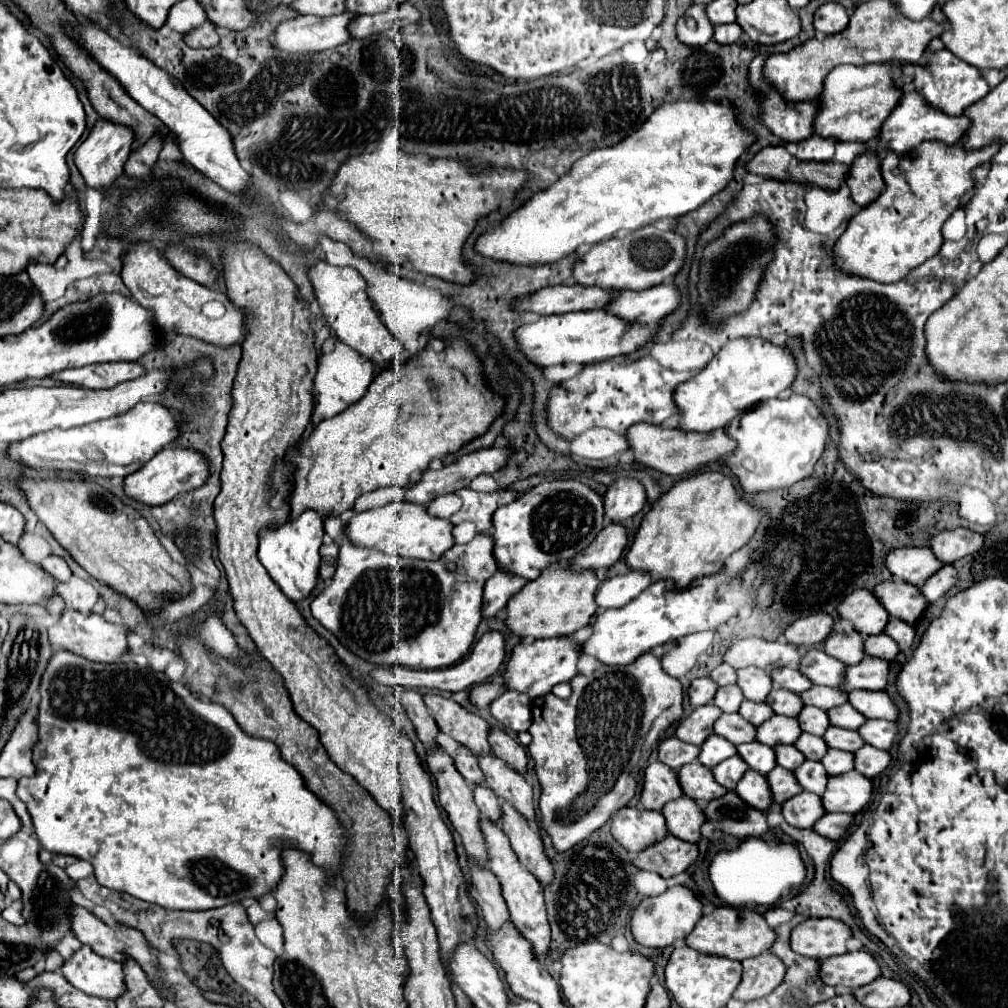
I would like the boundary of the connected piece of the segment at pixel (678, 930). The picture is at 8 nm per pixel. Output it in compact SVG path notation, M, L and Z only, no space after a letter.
M671 887L659 897L647 897L643 899L631 917L631 933L635 941L643 947L669 947L677 941L683 941L695 927L695 923L701 919L703 903L697 899L697 895L687 887Z

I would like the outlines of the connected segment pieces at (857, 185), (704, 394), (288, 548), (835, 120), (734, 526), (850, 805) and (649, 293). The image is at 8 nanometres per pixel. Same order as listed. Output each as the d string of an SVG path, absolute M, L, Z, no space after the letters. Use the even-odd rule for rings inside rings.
M873 151L861 153L851 163L851 173L847 173L847 185L851 189L851 199L859 207L867 207L881 195L885 181L881 177L881 161Z
M757 337L733 339L723 345L723 349L699 375L677 387L675 401L681 409L679 429L707 433L719 427L727 427L739 413L787 391L793 385L795 375L797 361L789 347L773 345L771 341Z
M305 511L293 521L277 529L263 529L259 539L259 561L271 575L271 579L283 589L291 601L301 601L311 595L319 575L319 547L323 539L323 519L315 511Z
M877 63L877 65L837 65L825 79L821 93L821 107L815 119L815 133L821 137L835 137L839 141L873 141L879 135L883 121L899 103L903 91L893 81L903 69L903 63Z
M707 471L677 481L651 511L643 517L625 559L631 569L651 573L657 579L675 579L677 587L687 587L693 579L717 573L725 559L741 549L759 527L765 509L757 509L739 497L731 477Z
M849 771L843 775L829 777L827 789L821 797L825 811L839 811L855 815L871 799L871 781L861 773Z
M661 283L643 291L621 291L617 301L607 305L607 311L629 321L657 325L671 315L681 303L681 293L675 283Z

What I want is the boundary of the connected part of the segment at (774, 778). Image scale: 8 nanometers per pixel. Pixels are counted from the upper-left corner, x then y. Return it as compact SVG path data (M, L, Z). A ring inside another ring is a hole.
M775 767L771 773L767 773L767 783L771 789L771 797L775 803L785 803L795 793L801 793L803 787L797 785L797 779L793 777L793 771L787 771L783 767Z

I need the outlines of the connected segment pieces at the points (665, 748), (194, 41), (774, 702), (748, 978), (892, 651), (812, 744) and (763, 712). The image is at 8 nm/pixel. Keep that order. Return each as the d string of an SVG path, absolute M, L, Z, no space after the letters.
M677 737L663 739L659 743L659 747L657 747L657 759L661 763L669 765L673 771L677 771L679 767L683 767L685 763L695 761L697 755L699 755L699 747L689 745L689 743L683 743Z
M207 21L207 23L191 29L189 33L185 33L185 35L183 35L183 41L185 41L187 45L191 45L193 49L197 49L197 47L213 47L213 45L219 43L217 27Z
M773 689L765 703L777 713L777 715L785 715L785 717L797 717L799 711L803 709L803 701L799 695L787 691L787 689Z
M761 953L759 957L753 959L743 959L743 977L739 987L735 989L733 997L739 1001L753 1001L759 997L765 997L783 981L783 965L779 957L773 957L773 953Z
M883 633L865 637L863 645L865 645L865 655L879 657L879 659L885 659L885 661L891 661L899 653L899 647L895 645L895 641L891 637L883 635Z
M801 733L799 741L795 741L795 747L805 755L805 759L811 759L811 761L821 761L821 757L827 753L825 741L809 733Z
M743 701L743 705L739 707L739 715L741 715L743 719L747 719L751 725L759 727L763 721L767 721L767 719L773 715L773 711L771 711L767 705L763 705L763 703Z

